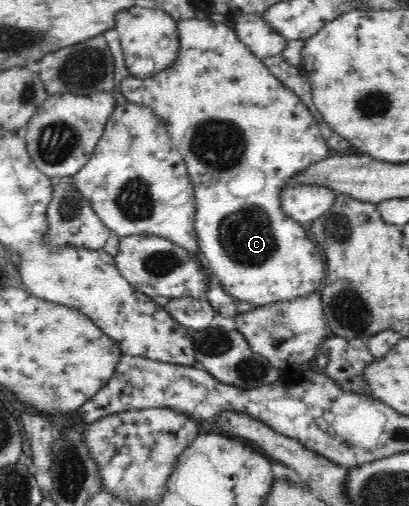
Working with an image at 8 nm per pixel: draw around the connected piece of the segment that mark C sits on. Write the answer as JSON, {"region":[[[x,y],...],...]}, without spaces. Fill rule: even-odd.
{"region":[[[192,18],[182,20],[177,25],[180,48],[176,60],[151,77],[126,78],[121,91],[128,101],[154,111],[166,126],[172,145],[184,158],[194,186],[195,231],[202,260],[218,277],[225,292],[244,308],[258,308],[316,292],[320,288],[320,281],[326,276],[324,255],[317,244],[306,237],[306,230],[301,223],[283,213],[280,196],[296,174],[328,157],[330,149],[321,136],[317,120],[300,101],[300,97],[284,86],[261,58],[252,54],[228,24],[210,18]],[[242,168],[258,168],[264,172],[266,184],[258,196],[262,196],[262,212],[268,214],[240,212],[252,210],[250,202],[256,200],[234,200],[232,192],[228,190],[228,182],[236,178]]]}

